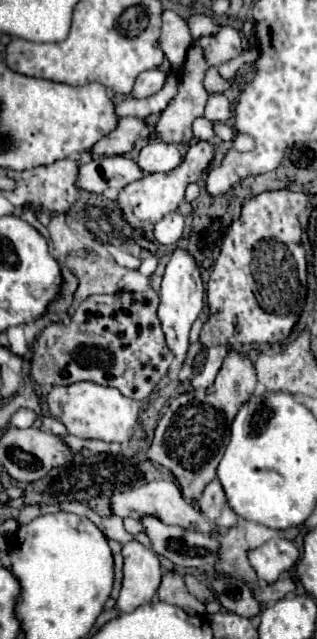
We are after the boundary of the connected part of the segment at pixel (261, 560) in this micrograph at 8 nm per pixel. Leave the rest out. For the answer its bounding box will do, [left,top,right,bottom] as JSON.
[248,538,300,584]

